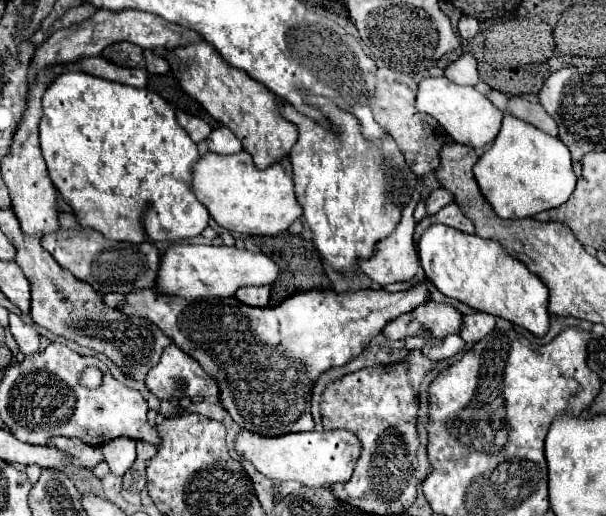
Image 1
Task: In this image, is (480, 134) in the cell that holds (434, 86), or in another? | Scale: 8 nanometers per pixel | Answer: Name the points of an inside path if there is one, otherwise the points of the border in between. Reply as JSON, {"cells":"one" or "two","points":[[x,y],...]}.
{"cells":"one","points":[[461,105]]}

